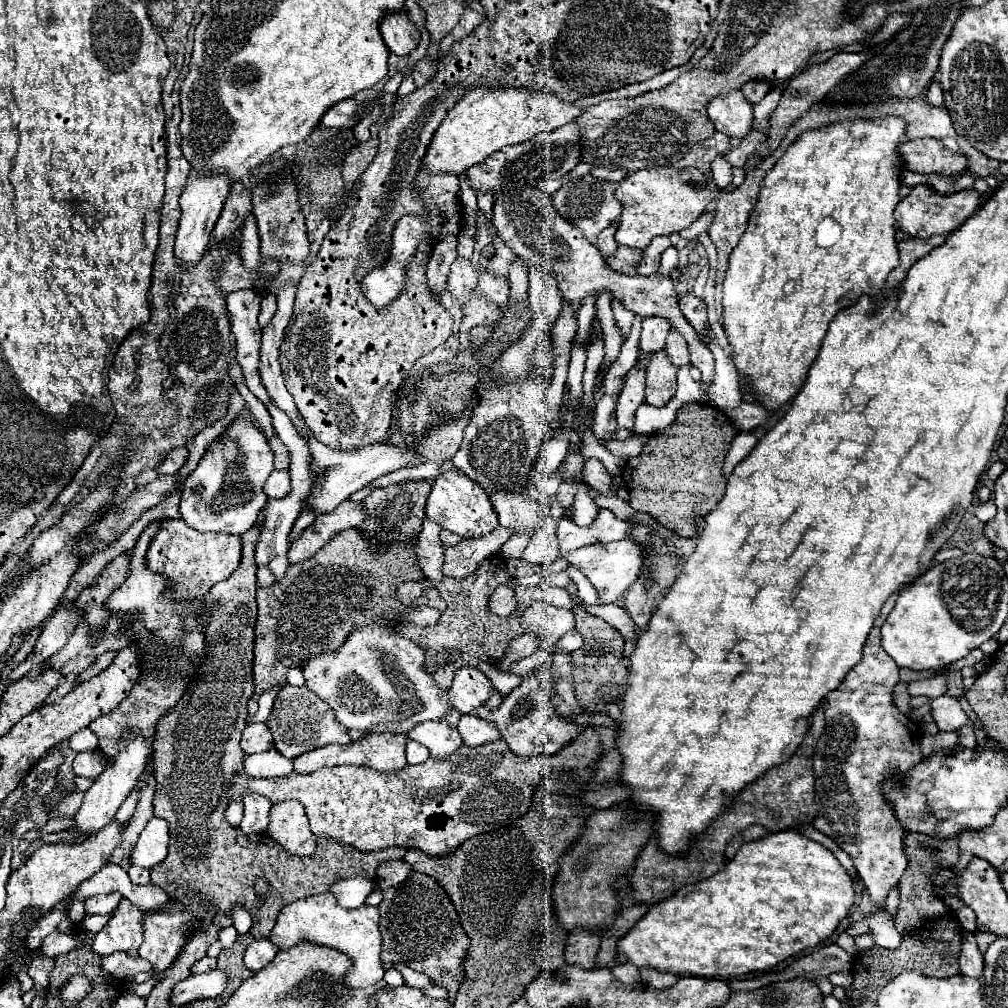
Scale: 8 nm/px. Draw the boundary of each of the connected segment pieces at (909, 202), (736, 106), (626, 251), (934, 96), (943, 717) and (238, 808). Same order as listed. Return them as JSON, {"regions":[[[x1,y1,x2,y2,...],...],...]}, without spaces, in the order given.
{"regions":[[[918,184,912,192,900,200,894,214,900,224,900,230,914,236,914,238,928,238,936,234,950,234,956,230,976,208,980,206,980,194,974,188,966,188,954,194,940,194,934,188]],[[742,92,714,98,708,104,708,116,714,120,716,130,730,138,746,138,752,132,752,104,742,100]],[[618,246,616,256,610,258,608,264,610,264,610,268,614,268,622,274,636,276,638,274,636,268,638,268,642,256,644,256,644,250,640,250,640,248,622,248,622,246]],[[932,80,928,84,928,92,926,94,928,94,930,104,942,104,942,100,944,100,944,90,942,90,942,86,940,86,938,80]],[[938,696,932,700,930,706,932,706,930,714,942,732,958,730,968,724,968,716,960,708,958,700,952,696]],[[230,802,228,808,226,808,226,820,228,820,232,826,240,826,242,816,244,816,244,806,238,804,238,802]]]}

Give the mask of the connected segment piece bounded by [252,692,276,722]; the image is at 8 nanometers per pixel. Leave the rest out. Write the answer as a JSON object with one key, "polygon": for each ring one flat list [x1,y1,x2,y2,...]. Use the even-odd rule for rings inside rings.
{"polygon":[[264,692,260,696,260,700,258,700,258,714,254,716,252,722,266,722,268,720,268,716,272,712,272,706,274,706,274,698,276,698,274,692]]}

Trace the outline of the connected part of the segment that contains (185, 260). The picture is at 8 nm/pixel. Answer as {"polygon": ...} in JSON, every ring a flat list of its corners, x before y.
{"polygon":[[190,172,186,188,180,196,182,218,180,218,180,226,178,226,178,234,176,234,176,246,174,246,176,262,182,268,188,270,188,268,196,266,200,262,200,258,204,256,204,252,210,244,210,234,216,226,216,220,222,212,222,206,224,206,228,194,230,194,230,184,228,184,226,176,212,176,210,180,198,180,198,176,194,176,194,172]]}

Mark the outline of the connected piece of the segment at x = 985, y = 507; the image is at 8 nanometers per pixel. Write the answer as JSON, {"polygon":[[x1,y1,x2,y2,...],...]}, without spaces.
{"polygon":[[986,502,986,504,978,504,978,508,976,508,975,514,977,518,987,523,992,520,994,516,996,516,996,506,992,504,992,502]]}

